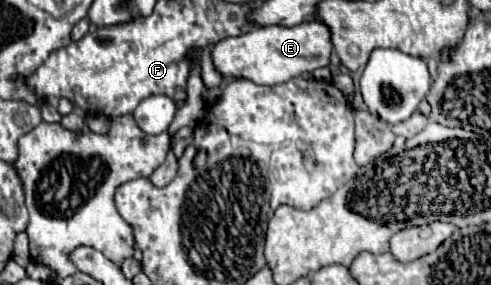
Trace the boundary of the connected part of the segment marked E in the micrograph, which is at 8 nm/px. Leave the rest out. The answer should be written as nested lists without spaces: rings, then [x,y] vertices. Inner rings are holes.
[[[318,18],[306,20],[298,26],[256,26],[254,30],[236,36],[236,38],[224,38],[212,48],[214,66],[222,72],[226,78],[248,78],[254,84],[282,84],[288,82],[294,76],[300,76],[302,72],[312,72],[320,66],[330,64],[330,28],[320,22]]]

